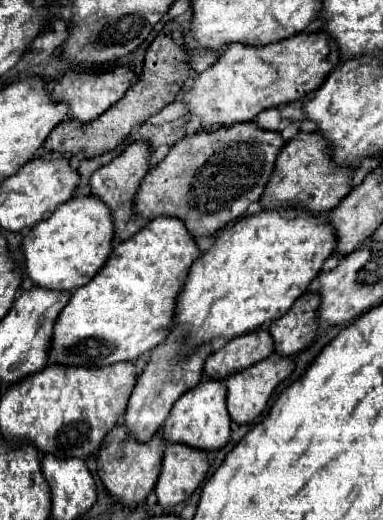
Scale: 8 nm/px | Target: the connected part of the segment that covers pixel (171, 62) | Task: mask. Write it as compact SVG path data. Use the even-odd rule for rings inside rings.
M162 30L146 50L140 80L128 88L122 100L118 100L118 104L110 106L98 120L90 124L78 124L78 122L58 124L44 142L44 148L48 152L58 150L58 154L72 154L72 156L82 154L84 158L106 154L108 150L114 150L118 144L122 144L126 136L132 132L132 128L144 124L150 116L158 114L164 106L168 106L182 90L186 78L188 78L188 54L182 48L182 30L180 30L180 42L172 32Z

